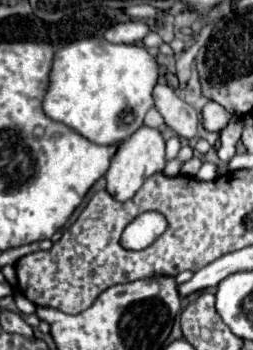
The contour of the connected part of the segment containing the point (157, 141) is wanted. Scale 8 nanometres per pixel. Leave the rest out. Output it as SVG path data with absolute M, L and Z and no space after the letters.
M143 125L129 139L125 139L121 143L121 147L117 149L117 153L111 161L111 167L105 175L107 191L117 201L129 201L139 191L139 187L145 183L145 179L155 173L161 173L163 167L165 167L165 141L157 129Z

